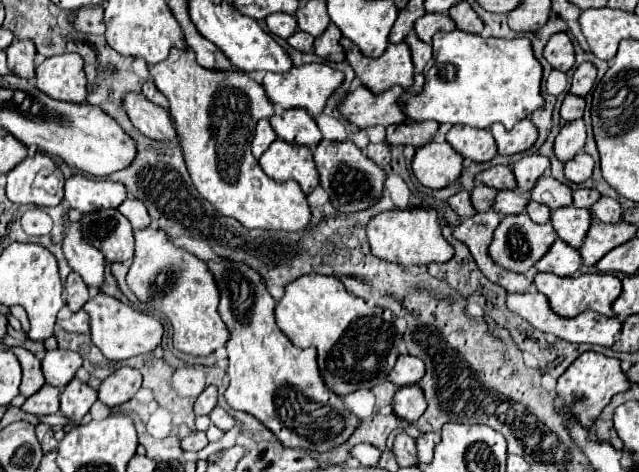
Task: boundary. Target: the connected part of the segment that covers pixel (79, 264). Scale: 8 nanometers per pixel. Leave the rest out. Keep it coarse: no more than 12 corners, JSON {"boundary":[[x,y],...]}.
{"boundary":[[66,218],[64,254],[88,288],[104,284],[104,254]]}

